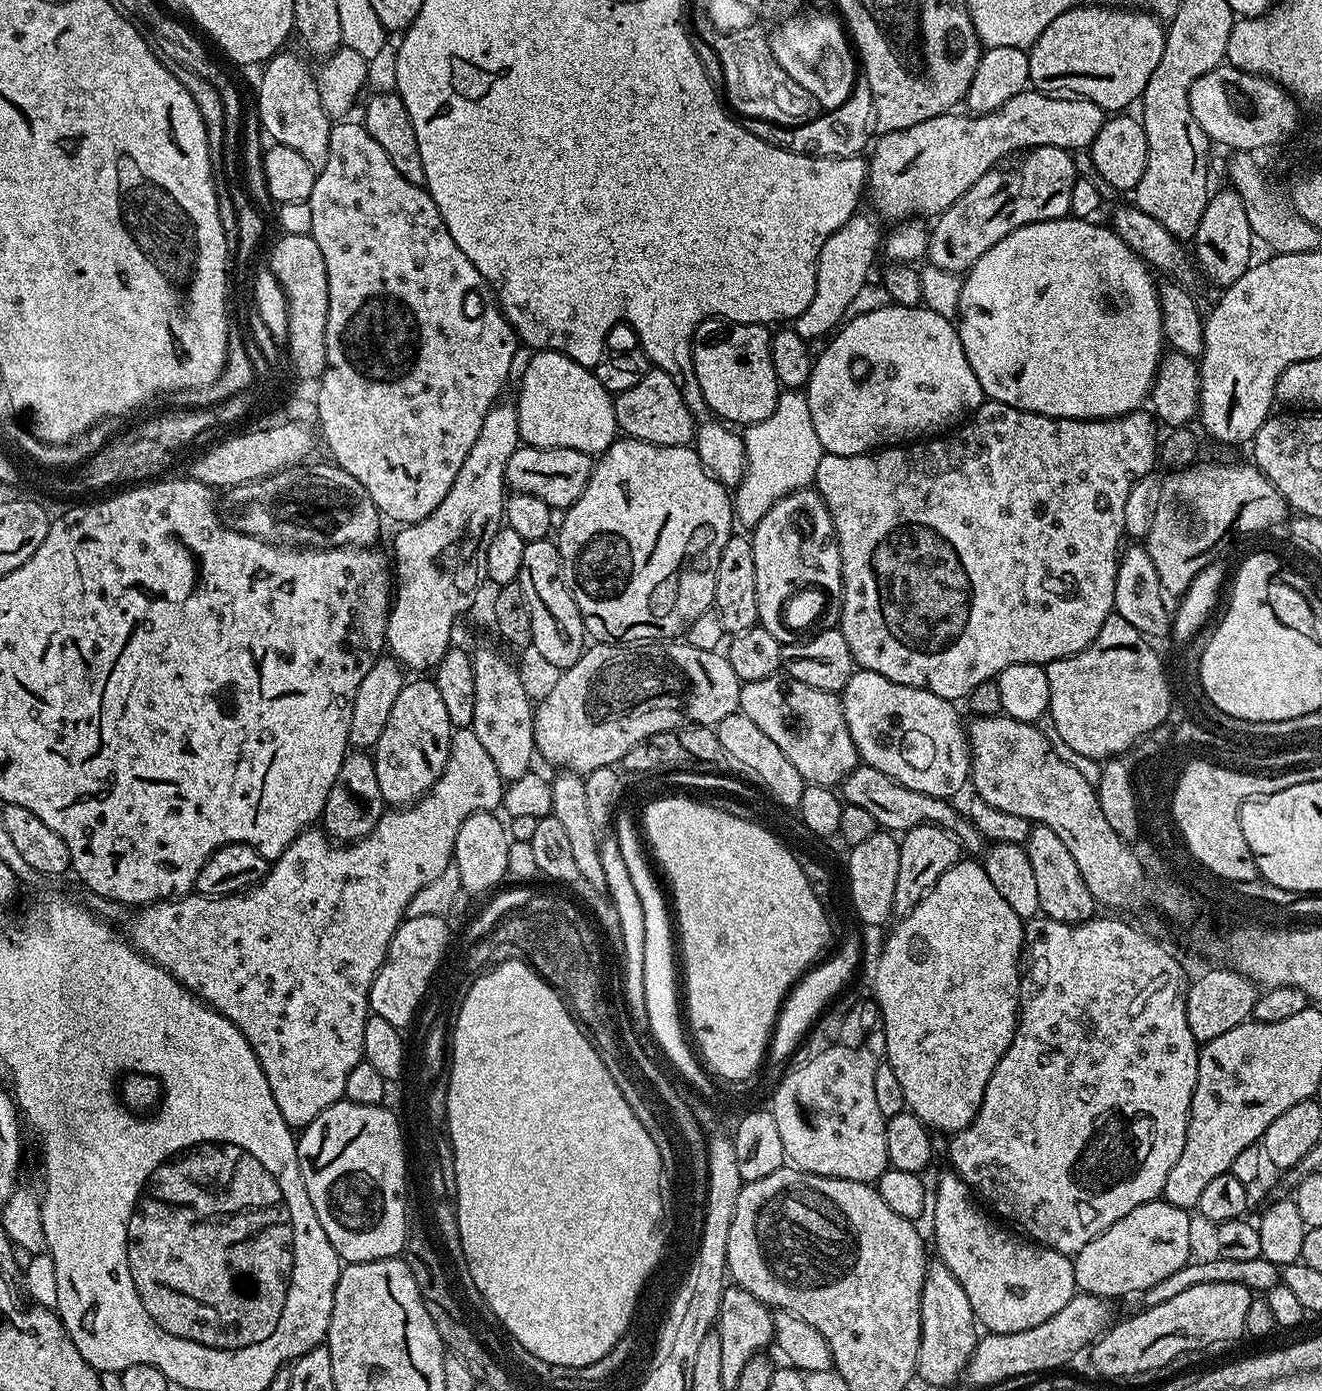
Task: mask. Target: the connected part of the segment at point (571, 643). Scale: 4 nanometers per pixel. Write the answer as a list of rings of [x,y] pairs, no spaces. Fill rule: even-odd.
[[[555,539],[530,540],[522,550],[522,570],[518,582],[530,606],[532,648],[550,667],[563,670],[574,666],[586,647],[584,619],[564,581],[562,554]],[[585,640],[585,641],[584,641]]]

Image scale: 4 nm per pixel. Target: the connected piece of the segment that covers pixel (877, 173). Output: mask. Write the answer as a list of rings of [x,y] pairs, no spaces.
[[[1025,90],[1015,94],[1014,98],[1010,98],[1005,105],[999,106],[993,112],[952,115],[956,114],[935,116],[926,122],[918,122],[918,126],[888,132],[871,145],[872,160],[867,161],[866,188],[869,193],[872,191],[872,204],[876,207],[874,212],[877,217],[885,221],[892,220],[891,222],[935,218],[954,202],[958,202],[958,198],[962,198],[962,194],[966,194],[966,190],[970,190],[974,182],[982,178],[982,174],[993,171],[999,165],[996,164],[999,160],[1004,160],[1015,152],[1024,154],[1042,146],[1058,146],[1069,150],[1091,149],[1094,138],[1098,138],[1098,130],[1102,130],[1104,125],[1106,110],[1089,100]]]

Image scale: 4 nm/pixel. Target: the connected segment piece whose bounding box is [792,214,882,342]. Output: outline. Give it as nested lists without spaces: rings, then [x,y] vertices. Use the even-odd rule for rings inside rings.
[[[857,214],[851,217],[841,226],[838,231],[830,236],[822,246],[819,252],[818,266],[816,267],[815,296],[810,306],[807,307],[800,316],[793,321],[792,327],[804,340],[814,342],[816,338],[827,337],[832,331],[835,331],[839,324],[844,320],[846,308],[850,301],[854,299],[869,279],[868,272],[874,262],[874,258],[879,255],[882,244],[882,231],[880,232],[881,221],[872,214],[868,217],[863,214]]]

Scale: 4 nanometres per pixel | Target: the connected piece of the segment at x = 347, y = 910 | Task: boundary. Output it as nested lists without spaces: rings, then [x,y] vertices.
[[[471,727],[455,729],[448,761],[436,785],[416,803],[396,806],[385,811],[384,817],[368,836],[355,842],[333,842],[319,827],[313,826],[307,832],[298,834],[298,838],[294,838],[294,842],[286,846],[284,853],[277,860],[271,861],[266,878],[261,884],[255,884],[253,888],[247,888],[245,892],[233,896],[189,894],[174,900],[160,900],[156,904],[143,905],[127,925],[127,939],[137,952],[147,956],[158,967],[165,968],[182,987],[190,989],[214,1011],[230,1018],[230,1022],[234,1022],[238,1030],[242,1030],[246,1042],[250,1042],[266,1074],[266,1082],[270,1082],[270,1094],[274,1094],[274,1102],[278,1102],[278,1110],[282,1110],[282,1118],[288,1123],[289,1128],[303,1130],[307,1124],[314,1122],[314,1118],[318,1118],[318,1114],[322,1114],[322,1110],[341,1100],[346,1090],[346,1078],[349,1077],[350,1070],[354,1070],[354,1066],[358,1066],[364,1059],[364,1035],[370,1015],[368,1006],[370,986],[378,970],[384,965],[388,947],[398,926],[406,919],[411,899],[424,887],[430,886],[446,870],[448,864],[453,863],[452,851],[454,842],[458,838],[458,830],[462,830],[462,822],[466,822],[466,818],[470,818],[470,814],[475,812],[496,812],[504,799],[505,787],[506,781],[498,774],[490,754],[478,739],[478,734],[474,734]]]

